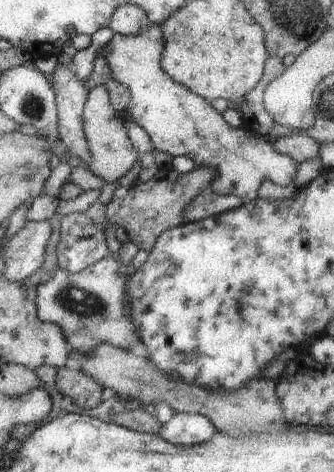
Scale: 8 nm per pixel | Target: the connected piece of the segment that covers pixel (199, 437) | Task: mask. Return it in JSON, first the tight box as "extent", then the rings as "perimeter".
{"extent":[158,413,216,446],"perimeter":[[[174,413],[167,424],[161,425],[158,435],[174,445],[193,446],[207,442],[215,433],[216,428],[203,415]]]}

